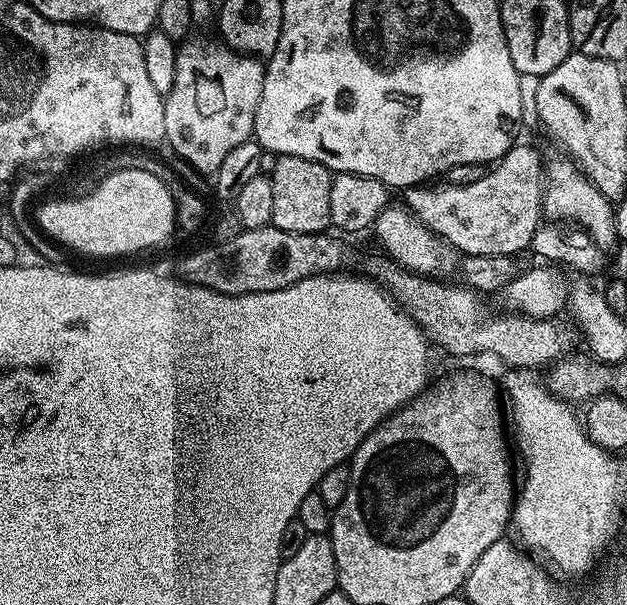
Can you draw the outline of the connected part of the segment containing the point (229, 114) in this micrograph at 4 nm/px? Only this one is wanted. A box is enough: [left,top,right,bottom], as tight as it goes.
[164,41,266,172]

